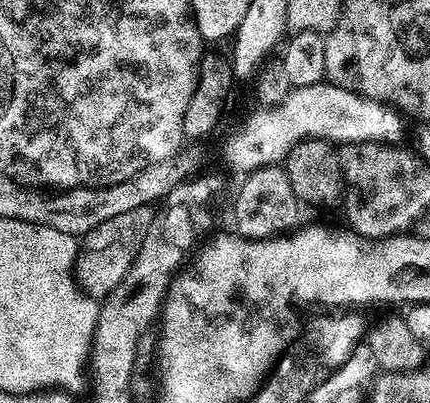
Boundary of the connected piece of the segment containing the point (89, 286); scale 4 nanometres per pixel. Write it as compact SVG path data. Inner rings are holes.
M153 205L138 206L138 210L130 210L112 218L102 227L83 237L83 251L76 258L76 280L83 291L93 298L108 298L116 291L127 277L129 278L135 259L139 257L142 244L153 231L158 216L154 213Z

